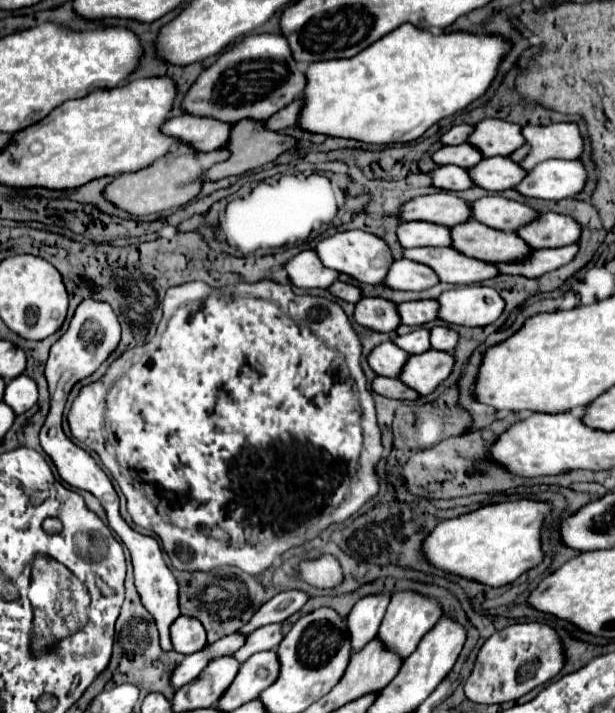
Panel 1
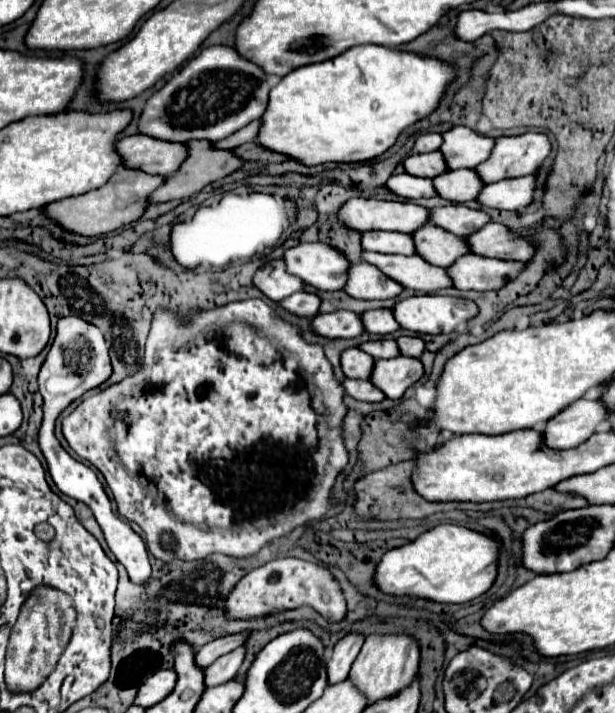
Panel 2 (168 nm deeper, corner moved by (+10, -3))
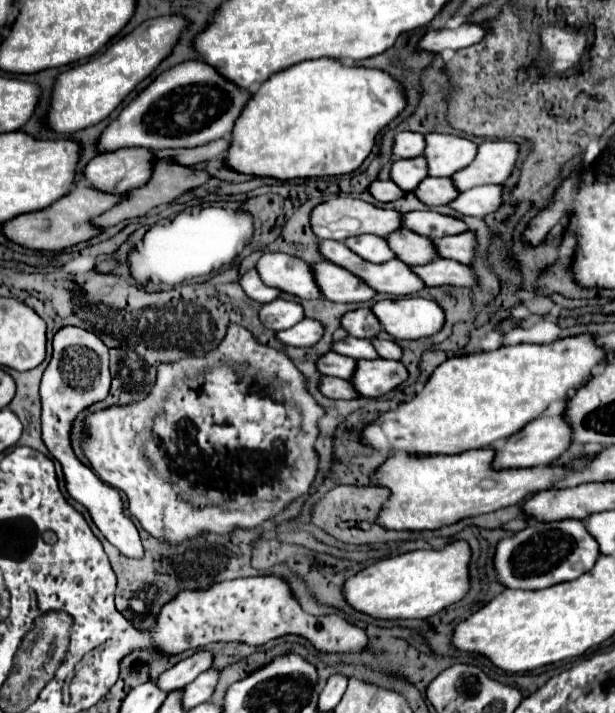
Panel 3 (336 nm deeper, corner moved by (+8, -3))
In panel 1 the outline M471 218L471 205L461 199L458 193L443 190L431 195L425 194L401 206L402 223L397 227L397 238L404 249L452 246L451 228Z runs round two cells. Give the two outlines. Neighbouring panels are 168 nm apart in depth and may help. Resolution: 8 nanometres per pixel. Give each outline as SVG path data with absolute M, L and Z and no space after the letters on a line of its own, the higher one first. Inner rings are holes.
M441 191L409 200L401 206L401 220L439 223L455 227L472 218L472 207L455 192Z
M424 221L402 222L397 227L402 248L452 246L451 227Z

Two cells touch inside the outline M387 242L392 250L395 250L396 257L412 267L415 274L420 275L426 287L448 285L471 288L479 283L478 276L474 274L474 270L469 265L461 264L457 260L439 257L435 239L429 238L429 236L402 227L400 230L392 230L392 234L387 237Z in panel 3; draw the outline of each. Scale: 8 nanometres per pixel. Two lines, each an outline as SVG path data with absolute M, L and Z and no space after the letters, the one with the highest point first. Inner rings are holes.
M409 228L392 230L387 242L395 250L396 257L410 267L428 265L439 257L435 239Z
M438 257L428 265L412 266L412 270L420 275L426 287L448 285L471 288L479 283L478 276L469 265L448 258Z

